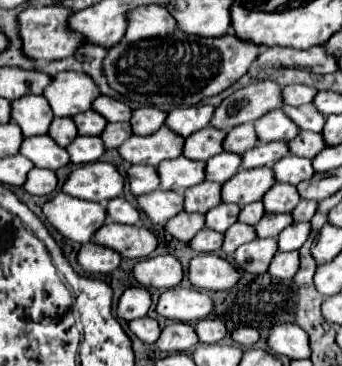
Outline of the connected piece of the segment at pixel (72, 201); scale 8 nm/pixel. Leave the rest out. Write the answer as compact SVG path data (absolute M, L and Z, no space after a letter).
M58 192L42 206L46 220L68 240L86 244L106 222L106 206Z

